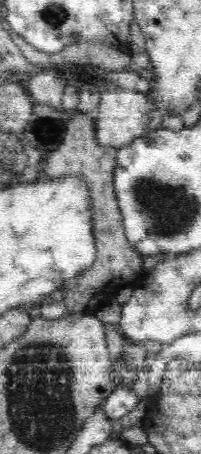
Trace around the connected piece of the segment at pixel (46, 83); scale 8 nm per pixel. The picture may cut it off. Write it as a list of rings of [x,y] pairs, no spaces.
[[[47,68],[29,77],[28,94],[37,105],[46,103],[51,108],[62,109],[63,88],[67,84],[64,71]]]

